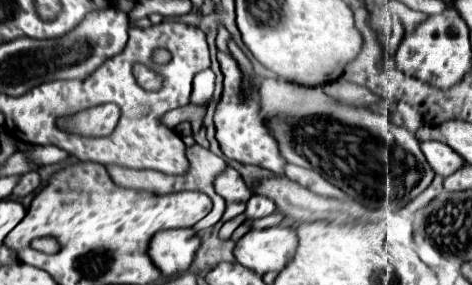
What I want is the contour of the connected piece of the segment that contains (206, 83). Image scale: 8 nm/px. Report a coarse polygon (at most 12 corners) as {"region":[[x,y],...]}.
{"region":[[211,69],[193,77],[195,105],[207,105],[213,95],[215,75]]}

